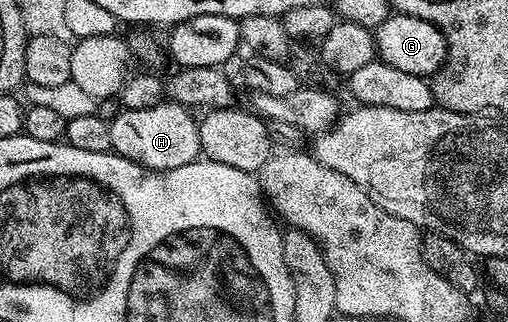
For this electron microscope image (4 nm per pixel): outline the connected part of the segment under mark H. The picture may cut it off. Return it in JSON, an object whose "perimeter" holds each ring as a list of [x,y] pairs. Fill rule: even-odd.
{"perimeter":[[[162,102],[147,110],[125,108],[108,121],[111,149],[118,156],[145,168],[152,168],[154,172],[166,172],[179,166],[187,166],[201,156],[198,121],[195,116],[193,120],[193,116],[194,113],[190,109],[172,102]]]}

